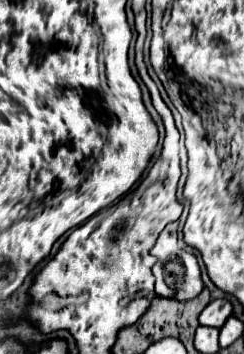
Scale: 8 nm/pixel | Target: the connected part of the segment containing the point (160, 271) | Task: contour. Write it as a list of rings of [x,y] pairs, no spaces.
[[[177,221],[161,231],[155,247],[151,249],[151,255],[157,259],[155,265],[153,265],[153,275],[157,279],[155,281],[155,293],[159,297],[173,297],[173,299],[179,299],[179,301],[187,301],[187,299],[197,297],[197,293],[201,293],[203,281],[201,281],[199,263],[197,263],[197,257],[191,251],[187,251],[185,247],[179,245]]]

